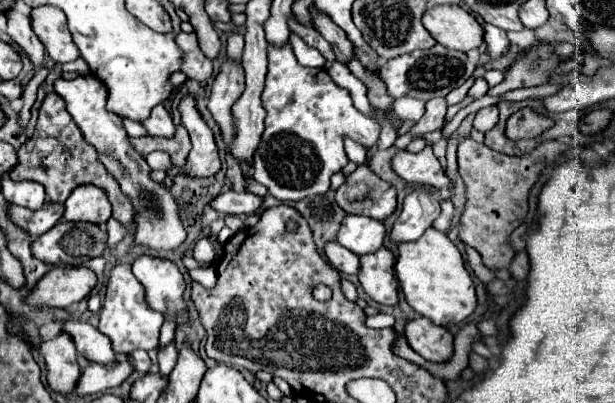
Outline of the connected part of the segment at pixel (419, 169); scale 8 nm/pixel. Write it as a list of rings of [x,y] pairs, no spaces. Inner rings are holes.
[[[425,146],[419,154],[407,154],[407,150],[401,150],[393,158],[393,170],[405,182],[433,186],[439,192],[441,200],[451,200],[453,182],[441,168],[431,146]]]

